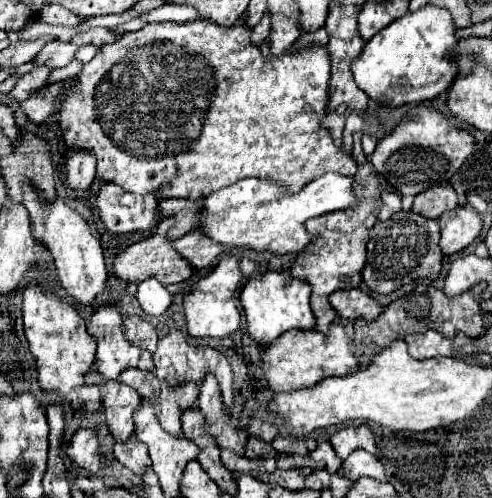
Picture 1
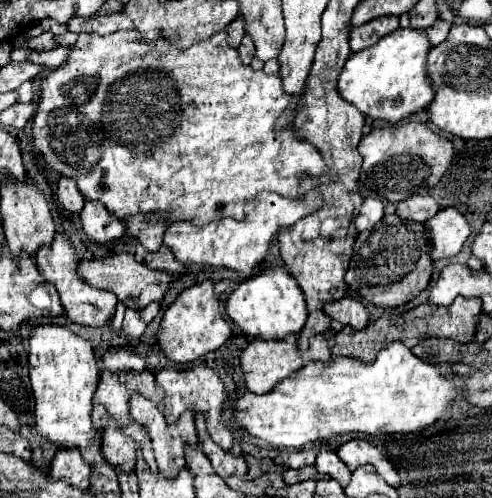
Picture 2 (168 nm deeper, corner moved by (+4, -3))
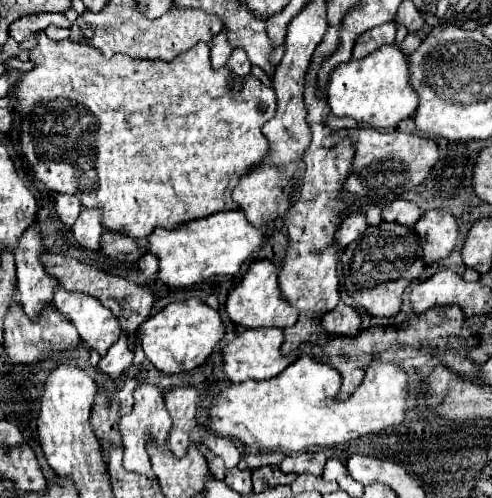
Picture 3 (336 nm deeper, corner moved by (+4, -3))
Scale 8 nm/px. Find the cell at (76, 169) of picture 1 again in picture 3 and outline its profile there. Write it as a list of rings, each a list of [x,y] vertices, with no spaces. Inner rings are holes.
[[[68,193],[56,195],[56,211],[58,211],[60,221],[64,225],[72,227],[80,215],[80,209],[82,209],[82,205],[80,205],[80,199],[76,195],[68,195]]]

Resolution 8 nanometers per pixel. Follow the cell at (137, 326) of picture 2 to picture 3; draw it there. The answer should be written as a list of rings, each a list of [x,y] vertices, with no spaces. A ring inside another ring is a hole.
[[[122,333],[120,339],[100,359],[98,367],[100,367],[102,373],[110,375],[112,379],[118,379],[120,375],[124,375],[128,371],[128,367],[132,365],[132,359],[134,359],[134,355],[128,347],[128,337],[126,337],[126,333]]]

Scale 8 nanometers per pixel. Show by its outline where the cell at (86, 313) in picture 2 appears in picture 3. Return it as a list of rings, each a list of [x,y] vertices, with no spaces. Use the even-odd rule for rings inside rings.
[[[58,283],[52,301],[56,309],[60,309],[60,313],[64,313],[74,323],[80,339],[100,355],[108,351],[116,337],[120,337],[118,319],[96,297],[80,291],[66,291]]]

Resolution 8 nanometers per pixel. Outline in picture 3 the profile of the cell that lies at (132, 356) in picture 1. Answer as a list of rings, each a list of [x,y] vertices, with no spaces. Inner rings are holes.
[[[140,383],[134,389],[132,411],[130,411],[130,415],[120,417],[118,427],[120,427],[120,435],[122,435],[122,443],[124,443],[124,467],[128,471],[142,473],[142,475],[148,475],[150,479],[154,479],[154,471],[150,467],[150,459],[146,453],[146,435],[150,433],[158,443],[166,443],[168,429],[170,429],[170,415],[168,415],[168,409],[164,405],[164,397],[162,397],[160,389],[156,385]]]

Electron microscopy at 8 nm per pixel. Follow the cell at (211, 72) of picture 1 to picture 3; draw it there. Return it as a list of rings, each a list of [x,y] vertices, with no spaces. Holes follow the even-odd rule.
[[[46,35],[38,37],[38,45],[30,51],[30,61],[34,61],[34,69],[24,73],[16,83],[16,97],[18,97],[18,113],[22,117],[22,151],[28,159],[30,169],[34,175],[50,189],[58,193],[82,193],[82,205],[84,207],[102,207],[104,211],[104,229],[108,231],[122,231],[130,237],[148,237],[156,227],[176,229],[178,225],[186,221],[194,221],[200,217],[208,217],[216,213],[218,209],[238,209],[236,201],[232,199],[232,189],[240,183],[242,177],[250,169],[256,169],[266,157],[268,157],[268,141],[260,133],[262,125],[270,121],[276,113],[276,93],[272,87],[260,83],[254,75],[236,79],[240,87],[236,89],[230,79],[230,69],[220,67],[214,69],[210,63],[210,45],[200,41],[188,53],[182,53],[180,57],[174,57],[172,61],[146,61],[146,59],[132,59],[124,55],[116,55],[112,59],[106,59],[98,49],[83,43],[73,43],[69,39],[65,41],[50,41]]]

